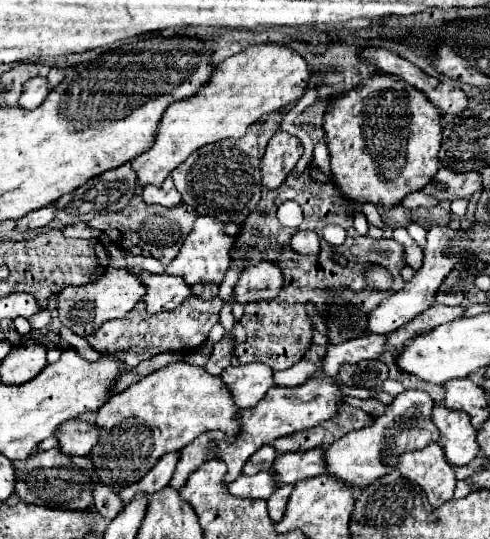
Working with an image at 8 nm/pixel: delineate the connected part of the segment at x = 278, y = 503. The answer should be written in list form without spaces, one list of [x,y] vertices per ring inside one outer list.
[[[284,484],[284,486],[278,486],[274,494],[268,498],[268,512],[270,512],[270,518],[274,518],[274,522],[284,518],[284,510],[286,510],[290,494],[292,494],[292,486]]]

